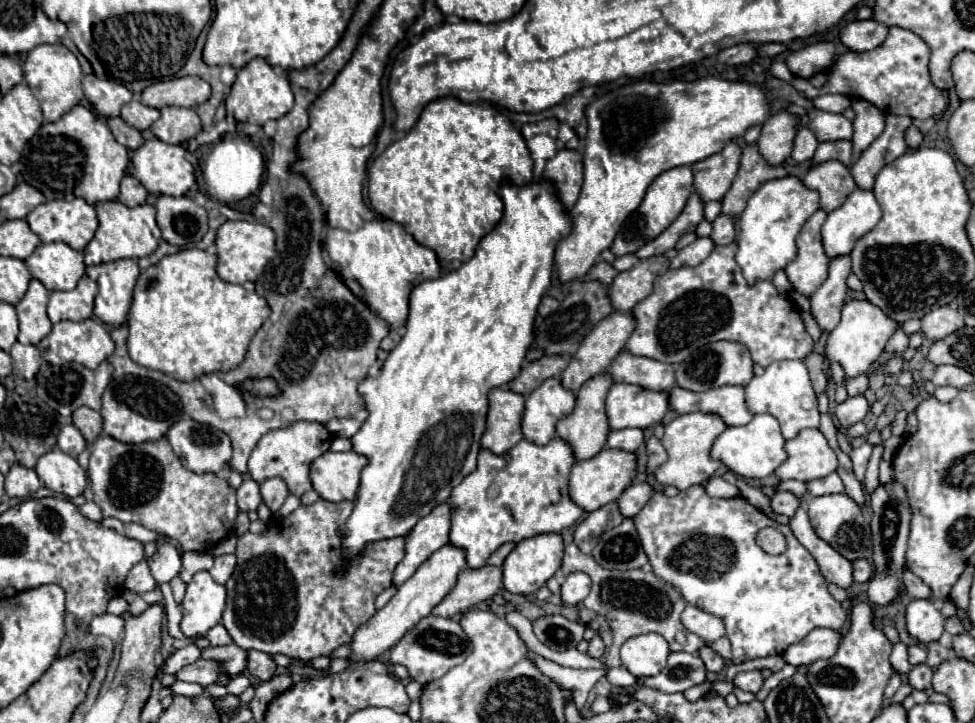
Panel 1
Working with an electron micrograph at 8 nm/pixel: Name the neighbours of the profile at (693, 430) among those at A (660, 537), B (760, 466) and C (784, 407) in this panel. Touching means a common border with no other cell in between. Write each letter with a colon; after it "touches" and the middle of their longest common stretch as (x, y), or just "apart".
A: touches (691, 486)
B: touches (711, 448)
C: apart

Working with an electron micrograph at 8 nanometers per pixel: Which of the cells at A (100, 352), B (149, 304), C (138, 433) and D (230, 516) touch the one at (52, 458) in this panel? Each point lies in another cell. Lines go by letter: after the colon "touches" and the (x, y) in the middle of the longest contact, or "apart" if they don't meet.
A: apart
B: apart
C: apart
D: touches (87, 476)

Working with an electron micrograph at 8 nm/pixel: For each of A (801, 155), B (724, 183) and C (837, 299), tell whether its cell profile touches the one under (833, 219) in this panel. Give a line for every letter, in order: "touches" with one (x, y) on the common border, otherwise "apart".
A: apart
B: apart
C: touches (839, 255)

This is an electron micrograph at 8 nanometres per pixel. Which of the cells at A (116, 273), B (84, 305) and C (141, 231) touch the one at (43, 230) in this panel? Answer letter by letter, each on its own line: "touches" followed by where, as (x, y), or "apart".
A: apart
B: apart
C: touches (95, 230)

